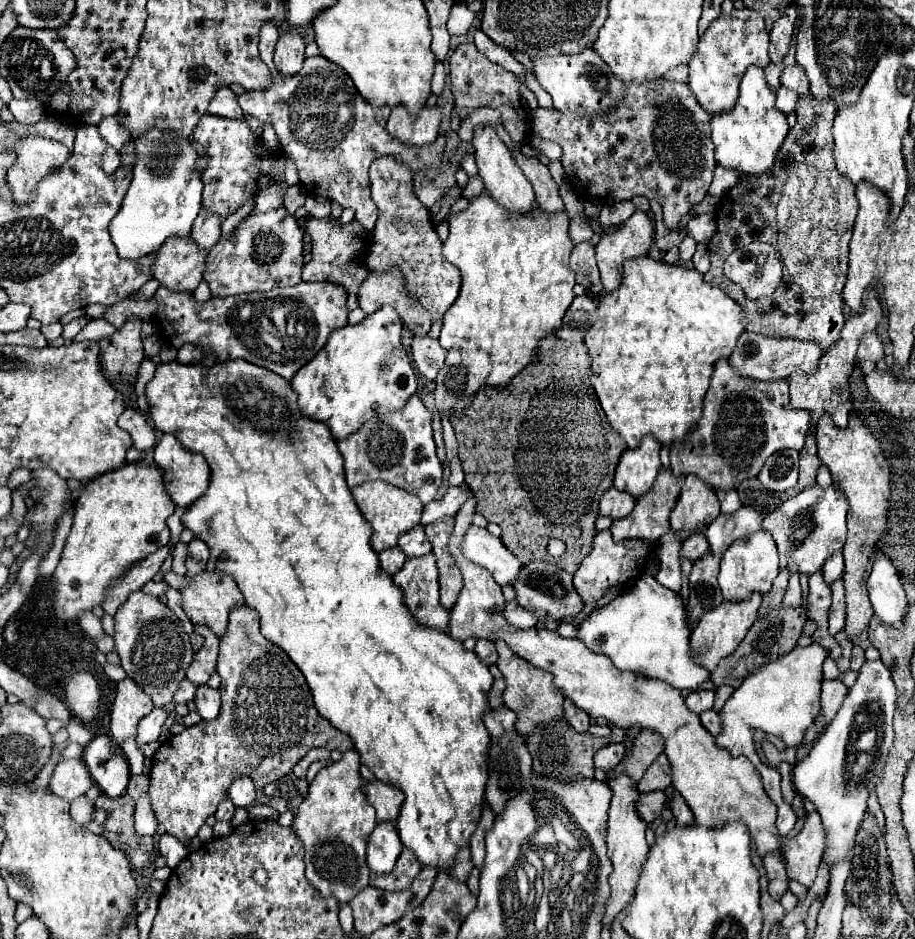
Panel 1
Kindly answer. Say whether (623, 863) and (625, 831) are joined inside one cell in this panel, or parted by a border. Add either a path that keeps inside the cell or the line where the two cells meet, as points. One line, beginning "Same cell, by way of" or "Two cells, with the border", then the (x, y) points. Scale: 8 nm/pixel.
Same cell, by way of (629, 858)

